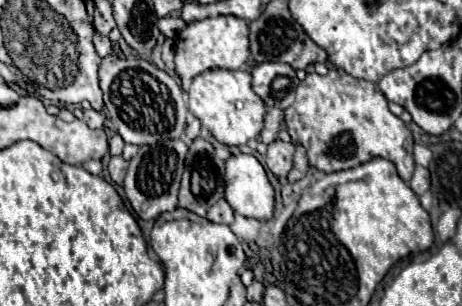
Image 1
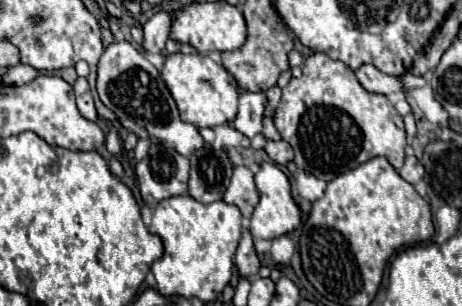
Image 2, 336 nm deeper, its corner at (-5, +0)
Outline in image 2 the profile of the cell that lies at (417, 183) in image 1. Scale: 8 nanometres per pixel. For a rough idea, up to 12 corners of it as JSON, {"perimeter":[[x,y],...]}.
{"perimeter":[[417,157],[405,159],[399,175],[411,185],[423,179],[425,169]]}

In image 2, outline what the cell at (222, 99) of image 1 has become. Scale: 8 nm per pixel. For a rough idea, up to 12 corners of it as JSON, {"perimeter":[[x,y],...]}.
{"perimeter":[[173,53],[161,77],[181,119],[233,123],[237,87],[207,55]]}

